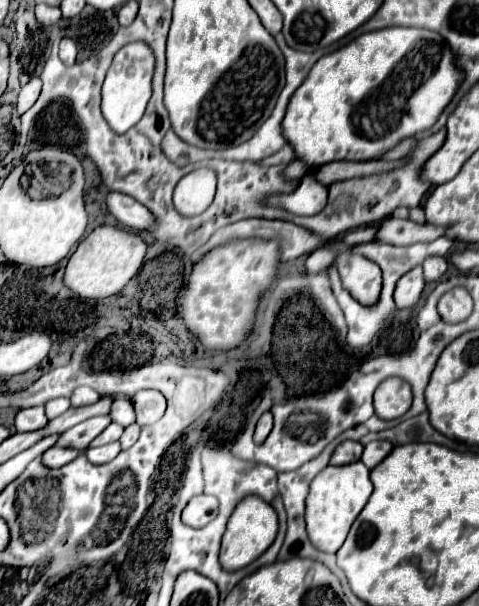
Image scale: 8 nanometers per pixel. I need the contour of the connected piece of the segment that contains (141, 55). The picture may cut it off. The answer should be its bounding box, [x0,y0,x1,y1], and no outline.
[101,41,155,133]

